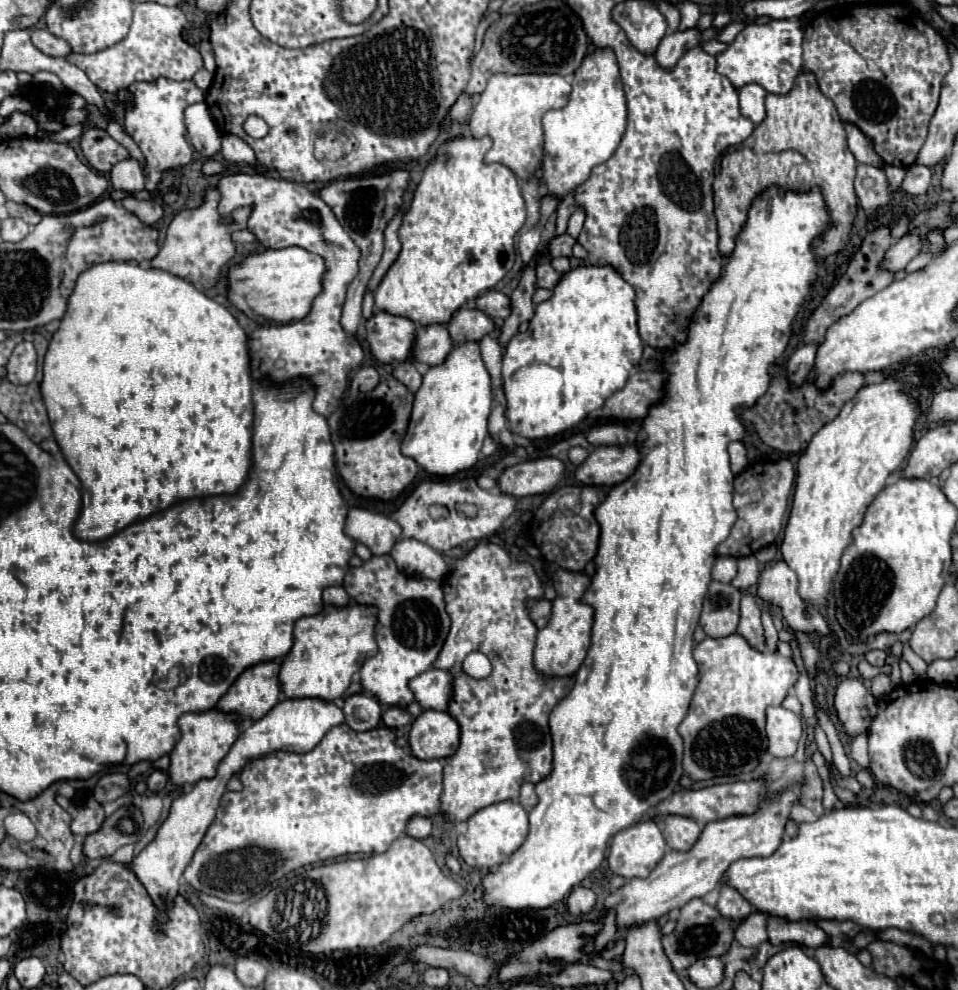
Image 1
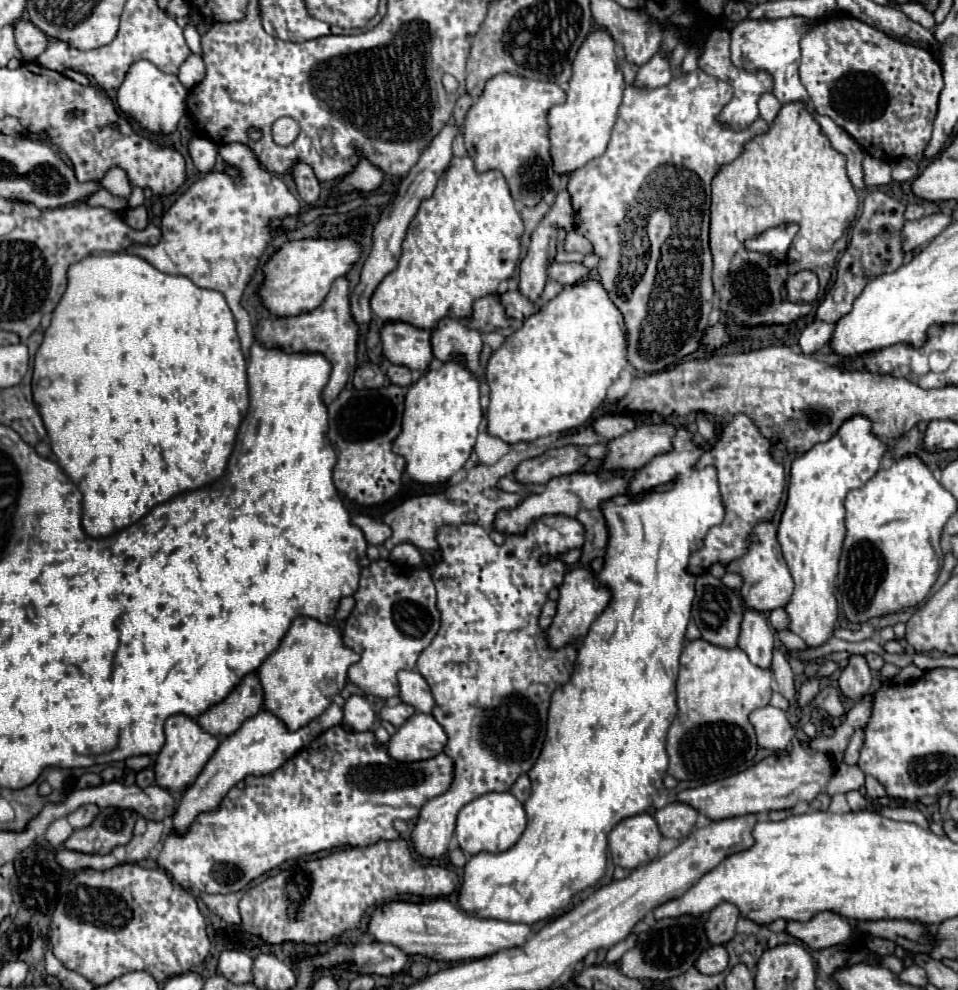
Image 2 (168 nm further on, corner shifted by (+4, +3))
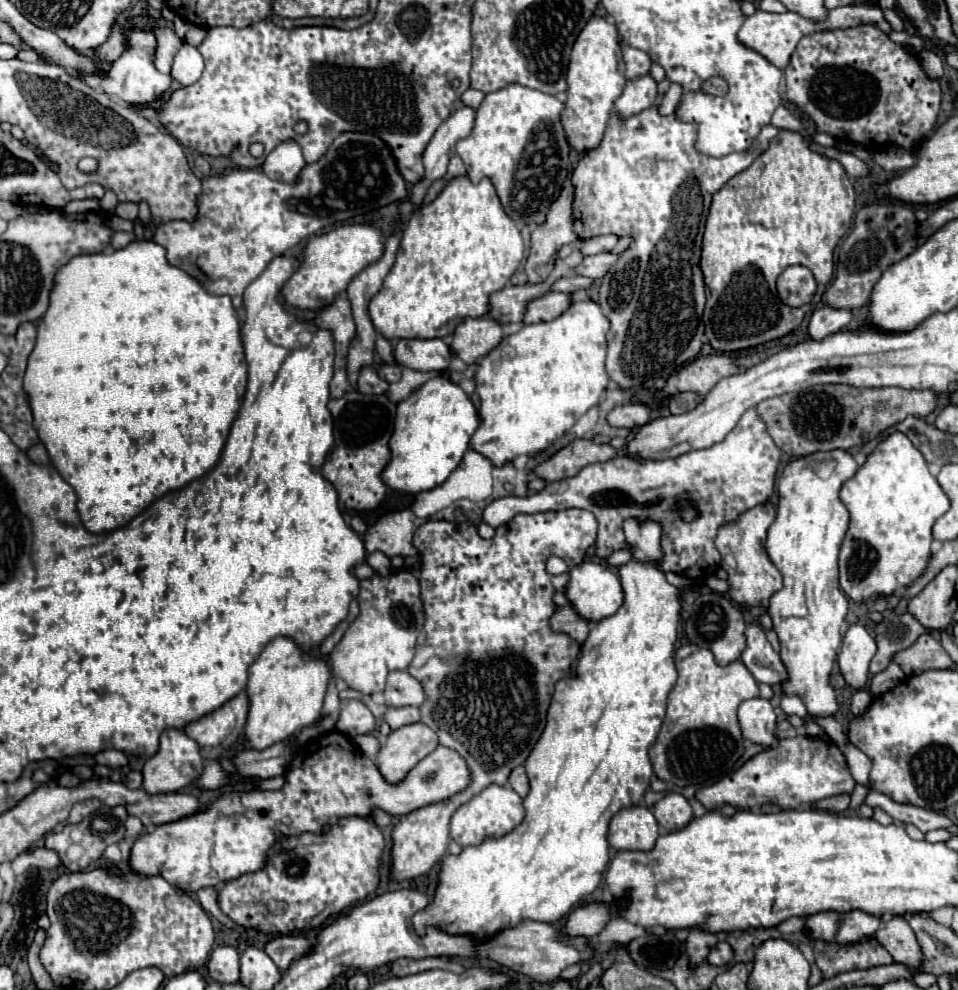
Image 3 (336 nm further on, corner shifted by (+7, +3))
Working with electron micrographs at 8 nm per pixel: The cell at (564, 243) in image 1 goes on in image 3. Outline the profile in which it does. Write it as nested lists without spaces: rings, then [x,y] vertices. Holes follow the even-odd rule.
[[[606,234],[606,236],[588,238],[588,240],[578,240],[576,248],[580,248],[584,256],[590,256],[590,254],[598,254],[598,252],[610,252],[610,250],[614,250],[616,244],[618,244],[618,236]]]

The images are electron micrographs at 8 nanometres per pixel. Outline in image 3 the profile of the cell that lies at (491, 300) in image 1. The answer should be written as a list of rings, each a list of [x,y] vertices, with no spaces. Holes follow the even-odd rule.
[[[548,292],[542,298],[536,298],[528,304],[524,324],[536,324],[536,322],[550,322],[564,314],[568,306],[572,304],[574,296],[564,294],[564,292]]]

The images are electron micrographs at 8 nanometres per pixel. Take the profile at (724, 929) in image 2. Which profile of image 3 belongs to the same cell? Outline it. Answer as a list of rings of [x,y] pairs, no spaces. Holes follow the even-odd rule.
[[[698,928],[690,930],[690,934],[686,938],[686,956],[688,956],[690,968],[698,968],[706,960],[708,952],[716,946],[716,942],[718,940],[714,934],[706,934]]]

